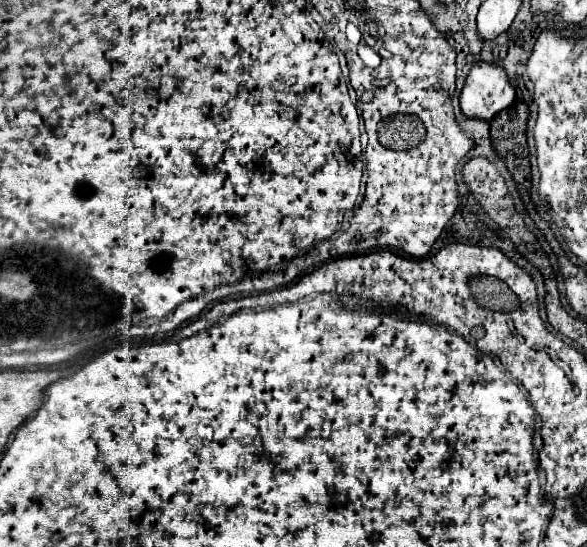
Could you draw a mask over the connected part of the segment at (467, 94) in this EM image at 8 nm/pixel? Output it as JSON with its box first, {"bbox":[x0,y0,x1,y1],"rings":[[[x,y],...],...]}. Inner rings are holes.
{"bbox":[461,63,515,121],"rings":[[[487,63],[473,65],[461,91],[461,111],[467,119],[491,121],[497,113],[511,107],[513,101],[515,89],[501,67]]]}

